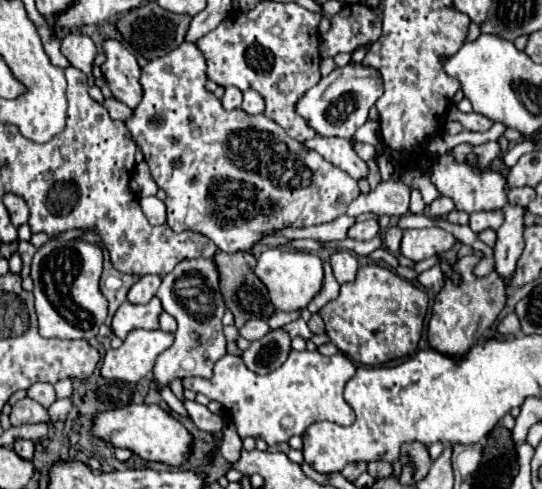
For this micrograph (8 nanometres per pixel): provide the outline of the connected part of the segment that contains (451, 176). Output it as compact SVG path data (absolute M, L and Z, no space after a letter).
M450 154L438 156L430 168L430 180L432 184L448 198L454 200L456 210L464 210L464 212L476 212L476 210L502 210L508 204L508 188L506 188L506 176L498 170L484 170L480 174L476 174L470 166L466 164L458 164L452 160Z

